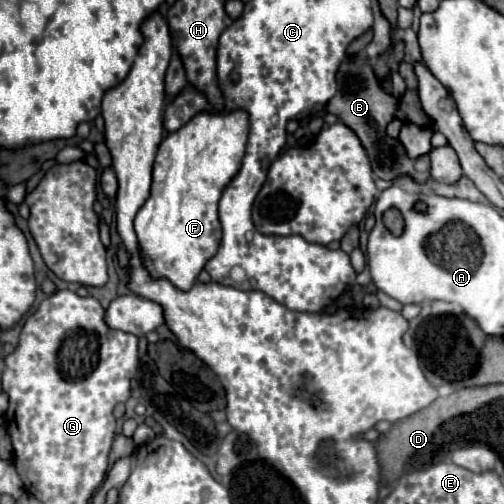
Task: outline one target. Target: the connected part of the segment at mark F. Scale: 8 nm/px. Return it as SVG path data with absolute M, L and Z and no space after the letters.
M233 110L227 114L199 112L183 128L161 140L153 166L151 196L135 216L141 256L153 278L163 276L177 288L189 290L205 262L217 252L223 234L217 206L223 188L241 168L247 136L247 112Z

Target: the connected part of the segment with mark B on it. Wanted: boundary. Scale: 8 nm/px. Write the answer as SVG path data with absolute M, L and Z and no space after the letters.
M361 50L355 56L347 56L343 64L339 66L335 80L337 80L337 94L329 100L329 112L339 116L339 120L357 134L357 138L361 140L371 160L371 168L375 176L381 180L391 180L391 182L399 180L401 176L409 176L413 182L425 184L429 178L429 168L431 168L427 154L413 160L407 156L399 138L387 136L387 124L391 122L395 114L397 100L381 88L379 78L375 76L365 52Z

